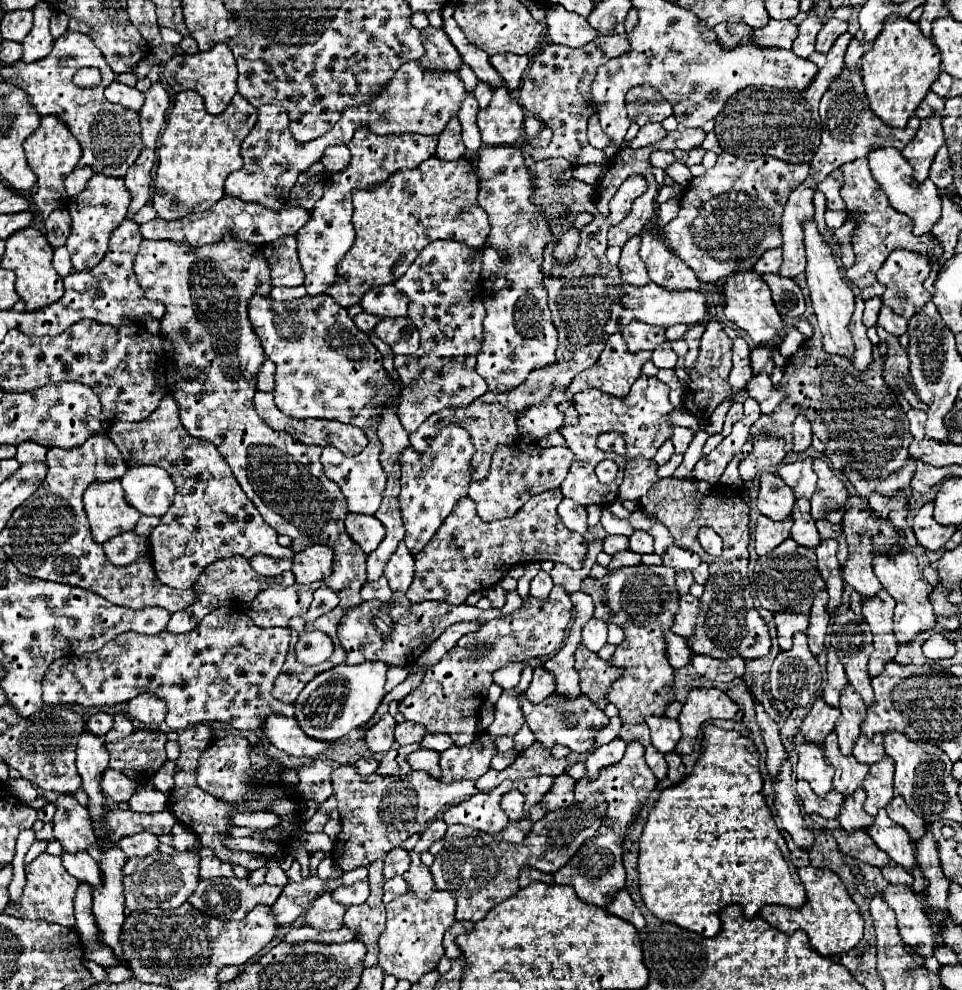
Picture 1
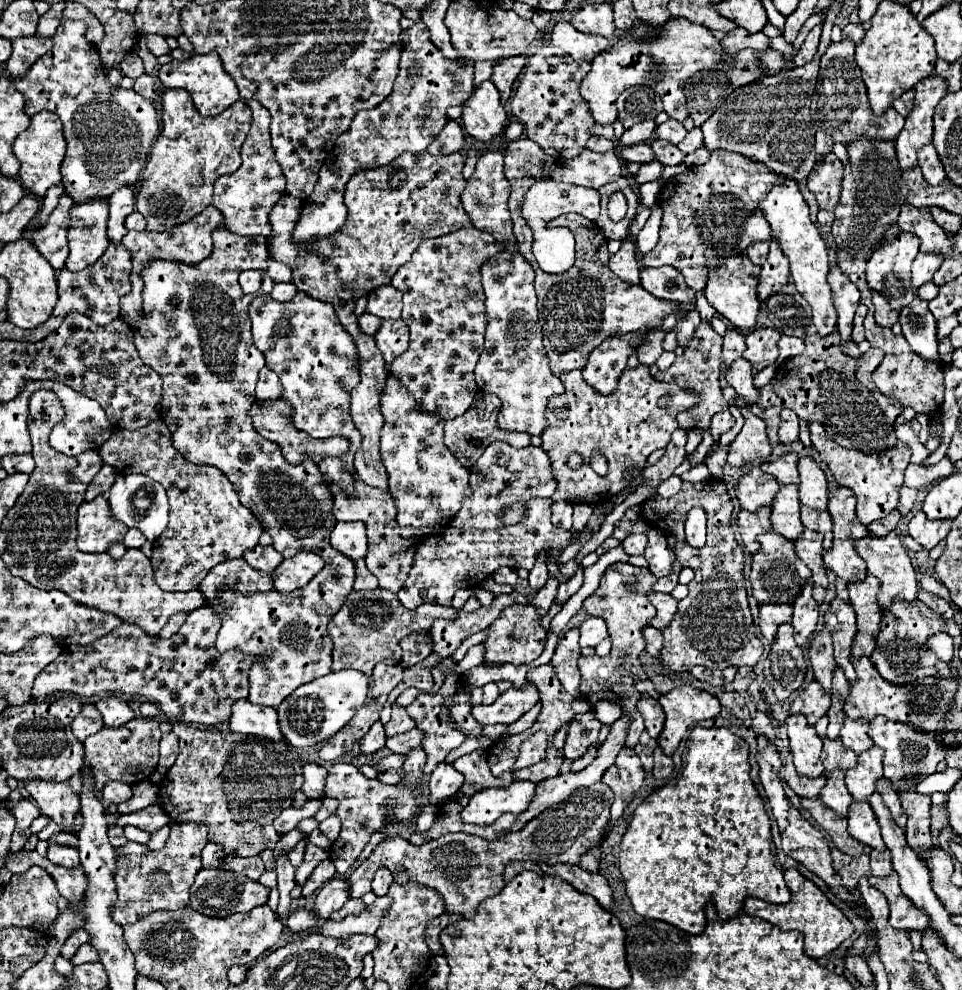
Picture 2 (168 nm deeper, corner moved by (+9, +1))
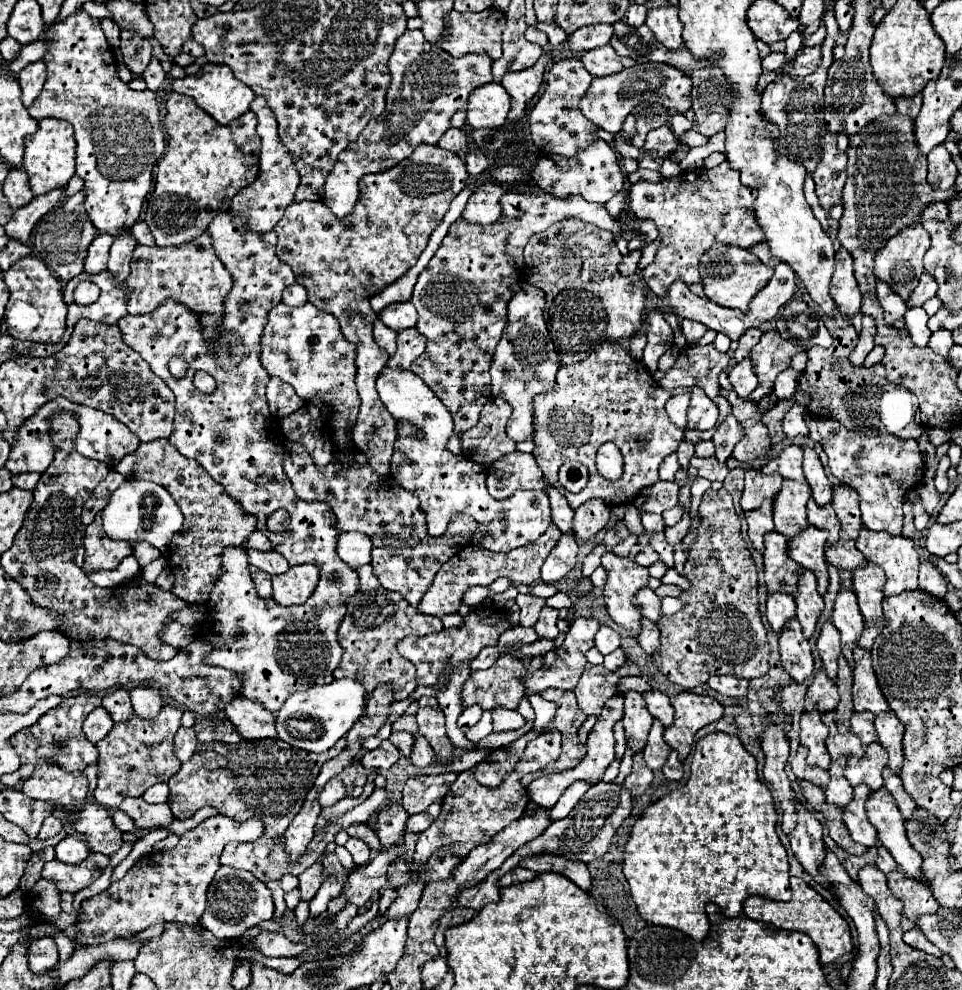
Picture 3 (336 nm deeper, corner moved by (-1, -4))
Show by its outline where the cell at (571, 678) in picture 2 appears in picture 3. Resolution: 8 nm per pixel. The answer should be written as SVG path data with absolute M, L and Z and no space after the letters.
M579 617L569 627L563 645L557 651L557 661L549 669L539 669L537 673L523 679L529 695L539 693L549 687L557 689L575 689L583 667L587 663L585 651L593 647L593 637L599 629L599 623L589 617Z

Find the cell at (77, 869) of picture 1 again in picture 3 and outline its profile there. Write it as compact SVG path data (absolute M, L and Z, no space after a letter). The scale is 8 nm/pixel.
M65 837L55 847L55 853L57 853L57 859L61 863L77 865L77 863L85 861L85 857L89 855L89 849L87 849L87 845L85 845L85 841L81 837Z

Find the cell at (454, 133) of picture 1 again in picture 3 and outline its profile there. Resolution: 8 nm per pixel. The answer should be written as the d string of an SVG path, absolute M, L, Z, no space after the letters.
M451 127L437 143L437 147L445 149L445 151L453 151L457 155L467 155L469 153L469 135L465 129L455 129Z

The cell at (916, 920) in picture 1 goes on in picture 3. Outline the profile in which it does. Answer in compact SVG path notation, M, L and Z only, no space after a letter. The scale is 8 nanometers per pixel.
M895 871L887 875L887 885L891 893L903 901L903 913L901 913L901 929L909 931L915 927L915 921L925 915L939 909L939 903L933 899L933 893L927 885L921 881L909 879L903 873Z

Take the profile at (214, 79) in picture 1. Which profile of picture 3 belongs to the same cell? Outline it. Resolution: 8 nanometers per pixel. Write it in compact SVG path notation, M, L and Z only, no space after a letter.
M205 63L199 73L195 75L187 75L183 79L175 79L173 81L173 91L175 93L181 93L181 95L189 95L195 99L195 103L207 111L217 123L221 125L227 125L231 123L233 119L237 119L239 115L247 113L249 111L249 105L251 101L255 99L255 93L245 85L241 83L233 71L225 65L215 65L215 63Z

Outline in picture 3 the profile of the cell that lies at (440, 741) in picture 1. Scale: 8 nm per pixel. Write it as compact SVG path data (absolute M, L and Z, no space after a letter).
M393 733L389 739L401 751L401 755L405 755L405 757L411 755L411 749L413 749L413 743L415 743L415 735L411 735L411 733Z

